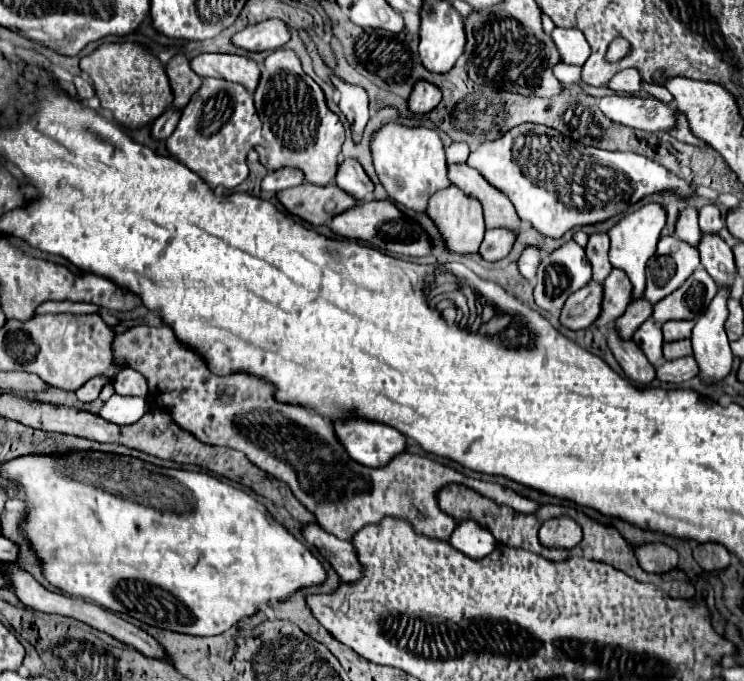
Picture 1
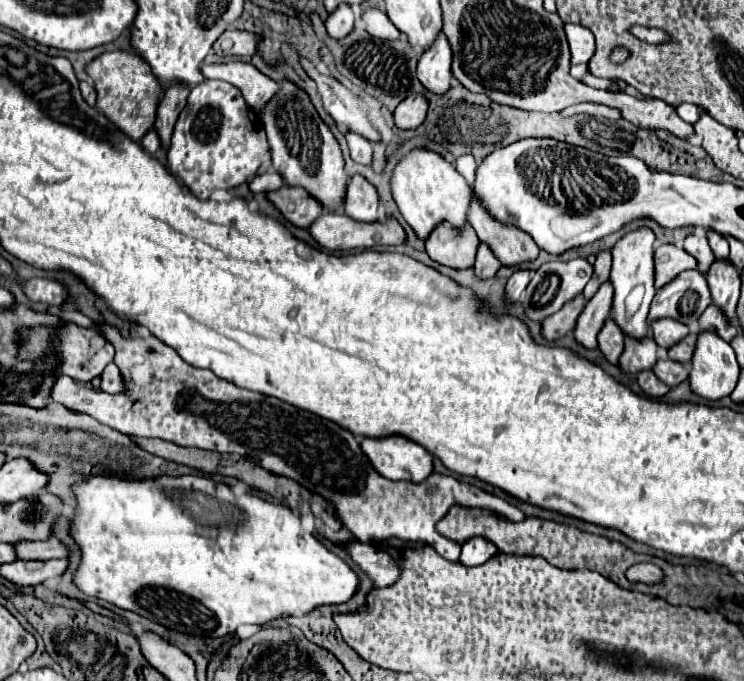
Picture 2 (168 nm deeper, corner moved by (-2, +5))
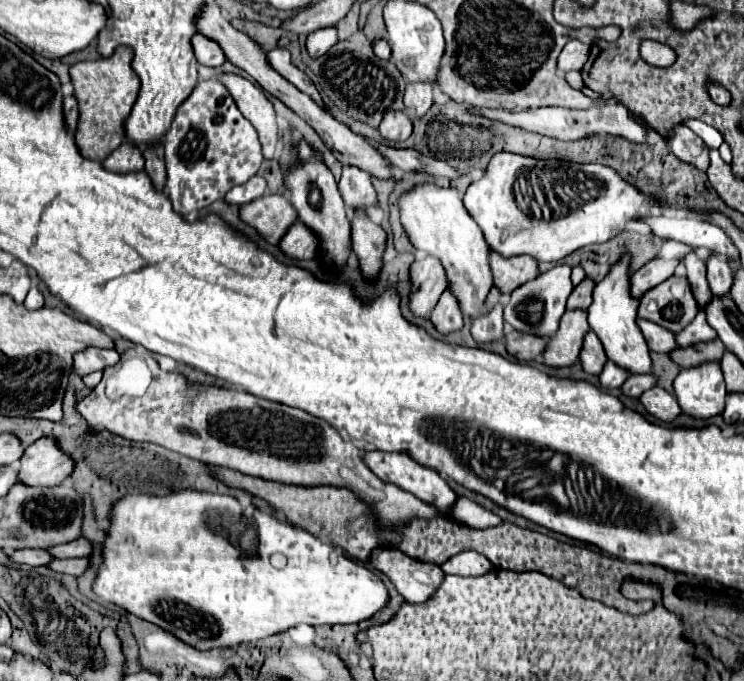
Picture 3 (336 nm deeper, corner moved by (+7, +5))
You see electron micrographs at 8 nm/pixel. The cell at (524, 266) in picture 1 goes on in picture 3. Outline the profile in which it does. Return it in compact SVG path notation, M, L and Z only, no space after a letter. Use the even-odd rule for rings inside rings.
M493 286L487 294L487 300L485 300L487 312L473 318L471 334L481 344L503 338L503 304L501 304L501 296L503 296L503 292L497 286Z

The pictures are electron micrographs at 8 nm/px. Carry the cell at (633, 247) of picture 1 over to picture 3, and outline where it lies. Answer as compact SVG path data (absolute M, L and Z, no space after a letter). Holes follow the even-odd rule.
M623 254L607 272L607 276L595 286L593 290L593 304L589 306L589 326L599 336L605 346L607 358L627 368L633 374L647 374L651 372L651 358L645 338L637 326L637 306L639 298L631 294L631 258Z

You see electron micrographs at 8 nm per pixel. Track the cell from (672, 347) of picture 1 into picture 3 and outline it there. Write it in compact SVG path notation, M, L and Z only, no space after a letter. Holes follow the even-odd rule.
M715 340L715 342L699 342L693 346L687 346L687 348L677 346L675 350L669 352L669 358L675 364L679 364L681 368L691 368L705 360L707 362L721 360L721 354L723 354L723 344L721 344L721 340Z

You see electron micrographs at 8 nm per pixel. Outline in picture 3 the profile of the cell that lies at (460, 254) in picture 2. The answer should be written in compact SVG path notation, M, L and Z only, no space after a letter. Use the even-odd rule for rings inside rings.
M425 256L421 260L415 260L409 270L411 282L413 282L413 294L411 294L411 310L415 316L427 318L429 312L435 308L439 296L447 288L447 272L435 256Z

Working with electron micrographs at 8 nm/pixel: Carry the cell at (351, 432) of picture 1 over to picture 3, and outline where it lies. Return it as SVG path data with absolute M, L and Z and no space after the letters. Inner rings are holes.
M371 450L371 452L365 452L363 456L365 464L369 466L369 470L379 476L381 480L385 482L391 482L411 494L415 494L417 498L429 502L429 504L435 504L439 508L439 512L447 512L451 508L451 504L455 502L457 494L447 486L447 482L433 470L433 468L427 468L427 466L421 466L419 462L415 462L413 458L409 458L407 452L379 452L379 450Z

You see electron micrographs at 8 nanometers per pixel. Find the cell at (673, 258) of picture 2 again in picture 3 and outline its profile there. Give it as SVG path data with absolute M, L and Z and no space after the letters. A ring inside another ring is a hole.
M653 258L645 266L641 266L633 276L631 276L631 294L641 298L647 290L655 288L663 280L675 274L679 260L663 260L663 258Z

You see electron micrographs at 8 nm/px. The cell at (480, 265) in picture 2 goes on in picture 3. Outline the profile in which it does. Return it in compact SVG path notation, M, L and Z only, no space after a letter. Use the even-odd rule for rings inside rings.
M445 290L431 312L431 322L441 334L449 334L453 330L463 328L463 312L459 308L459 300L453 296L451 290Z

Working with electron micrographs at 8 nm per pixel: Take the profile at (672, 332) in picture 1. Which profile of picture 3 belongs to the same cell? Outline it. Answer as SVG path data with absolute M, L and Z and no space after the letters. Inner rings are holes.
M639 318L637 324L639 324L639 328L641 328L643 336L645 336L645 342L647 342L649 350L653 350L653 352L665 352L667 354L669 350L673 350L677 346L675 334L665 330L663 326L657 326L657 324L653 324L649 320L643 320L643 318Z

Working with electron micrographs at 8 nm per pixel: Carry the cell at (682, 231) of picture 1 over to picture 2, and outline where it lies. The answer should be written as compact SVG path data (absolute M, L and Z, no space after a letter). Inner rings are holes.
M690 234L684 240L684 250L696 258L698 272L702 272L702 274L706 274L706 270L710 268L710 262L716 260L710 246L708 246L708 240L702 234Z

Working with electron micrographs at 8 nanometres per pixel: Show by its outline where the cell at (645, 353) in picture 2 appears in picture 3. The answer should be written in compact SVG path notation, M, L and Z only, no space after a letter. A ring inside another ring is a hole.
M609 360L603 368L603 372L599 374L599 380L601 380L603 388L619 388L619 386L623 386L623 382L629 376L631 376L629 370L625 370L625 368L621 368L621 366L617 366L615 362Z

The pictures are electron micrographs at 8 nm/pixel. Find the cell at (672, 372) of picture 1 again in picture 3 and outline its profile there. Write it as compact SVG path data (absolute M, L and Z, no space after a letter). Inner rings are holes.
M631 374L627 382L623 384L623 392L629 396L639 398L645 390L657 386L657 376L655 374Z

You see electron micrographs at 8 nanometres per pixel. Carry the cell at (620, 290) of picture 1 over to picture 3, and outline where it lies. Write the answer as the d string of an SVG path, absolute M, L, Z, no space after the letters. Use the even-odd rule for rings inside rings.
M567 310L561 318L559 330L549 340L543 352L543 362L549 366L571 366L579 360L583 336L589 332L585 310Z

